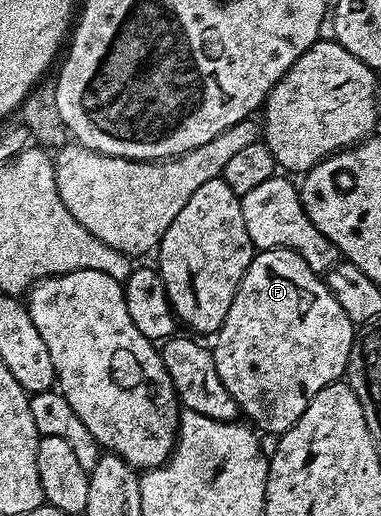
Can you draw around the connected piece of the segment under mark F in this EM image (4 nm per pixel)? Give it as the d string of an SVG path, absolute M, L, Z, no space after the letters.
M260 250L245 272L237 296L233 296L233 304L229 304L229 316L225 316L223 327L214 335L217 376L221 376L221 384L229 388L229 396L237 400L240 411L251 417L252 427L282 436L297 424L301 412L309 408L317 392L346 375L356 333L356 323L349 320L335 293L309 268L304 258L292 250Z

